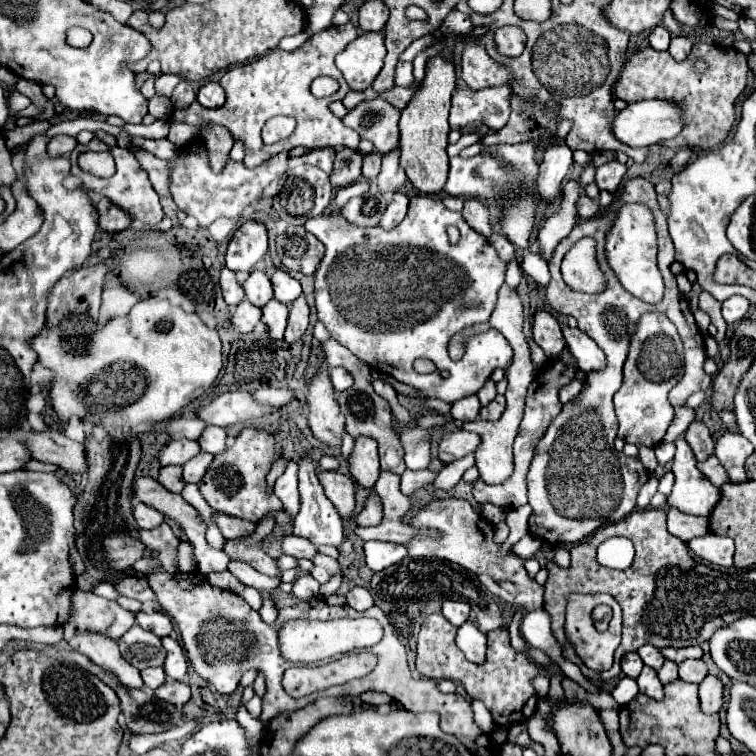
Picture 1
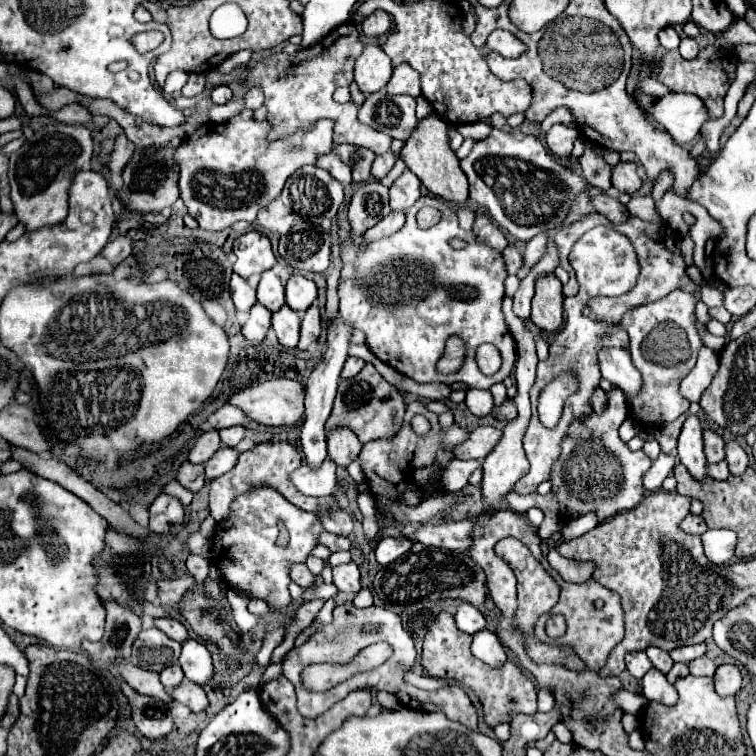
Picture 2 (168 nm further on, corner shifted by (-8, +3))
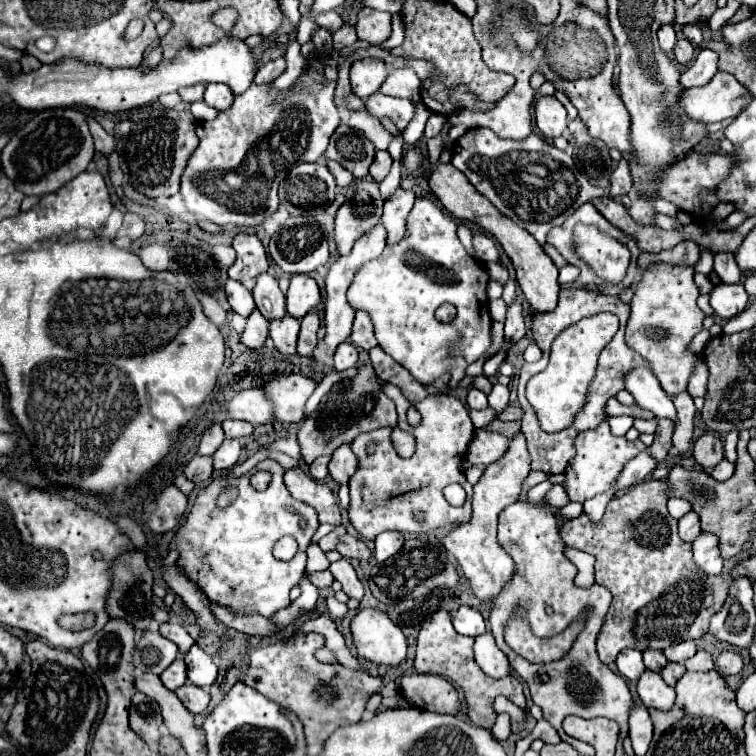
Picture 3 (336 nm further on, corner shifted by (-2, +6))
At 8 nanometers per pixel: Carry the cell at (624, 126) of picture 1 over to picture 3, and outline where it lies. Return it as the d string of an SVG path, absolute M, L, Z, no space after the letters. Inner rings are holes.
M716 72L706 86L680 92L680 108L684 114L702 124L738 116L750 100L752 94L730 72Z

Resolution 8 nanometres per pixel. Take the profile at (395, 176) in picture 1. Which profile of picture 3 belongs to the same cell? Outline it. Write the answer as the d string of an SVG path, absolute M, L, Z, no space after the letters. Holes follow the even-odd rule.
M402 186L396 188L394 194L390 194L384 202L384 214L382 214L382 224L388 230L388 244L400 242L400 238L404 236L406 230L406 218L408 212L414 206L414 192L412 190L404 190Z

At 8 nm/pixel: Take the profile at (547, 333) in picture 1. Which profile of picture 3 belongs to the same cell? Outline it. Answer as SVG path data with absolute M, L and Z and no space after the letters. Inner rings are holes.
M426 162L426 176L428 176L430 190L436 194L436 198L442 202L442 206L450 214L454 214L460 220L476 222L478 226L482 226L484 230L492 232L498 238L498 242L502 244L502 248L506 250L506 254L510 256L510 260L514 264L518 284L526 296L530 310L542 312L542 314L552 312L558 304L558 292L560 292L558 268L544 254L542 246L534 240L534 236L530 236L526 230L512 224L512 220L508 220L506 216L496 212L496 208L492 208L492 204L488 204L488 200L484 200L484 196L480 196L480 192L476 192L476 188L472 188L472 184L468 184L468 180L462 176L462 172L456 172L456 168L452 168L450 162L448 164Z

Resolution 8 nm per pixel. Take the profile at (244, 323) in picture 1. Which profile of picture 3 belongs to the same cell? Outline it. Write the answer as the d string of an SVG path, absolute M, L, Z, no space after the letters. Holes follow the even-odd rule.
M254 308L242 332L242 344L246 344L248 348L260 348L266 336L268 336L268 320L260 314L258 308Z

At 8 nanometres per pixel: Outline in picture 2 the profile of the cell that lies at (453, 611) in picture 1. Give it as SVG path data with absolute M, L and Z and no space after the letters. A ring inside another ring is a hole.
M462 603L458 607L458 613L456 613L456 625L460 631L474 635L486 627L486 619L474 605Z

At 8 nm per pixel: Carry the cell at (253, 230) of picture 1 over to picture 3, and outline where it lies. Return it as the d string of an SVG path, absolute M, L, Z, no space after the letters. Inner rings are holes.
M236 234L232 242L236 250L236 262L230 266L228 276L232 280L246 280L246 278L256 278L258 274L268 270L268 258L262 242L252 236L252 234Z

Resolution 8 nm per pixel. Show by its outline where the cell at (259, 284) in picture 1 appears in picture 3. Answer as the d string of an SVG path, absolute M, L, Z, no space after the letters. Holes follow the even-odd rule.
M268 272L258 276L258 282L256 282L252 294L254 294L254 302L264 318L272 320L272 318L282 318L286 314L286 302L284 302L286 298L284 298L282 290L278 288L278 280L272 278Z

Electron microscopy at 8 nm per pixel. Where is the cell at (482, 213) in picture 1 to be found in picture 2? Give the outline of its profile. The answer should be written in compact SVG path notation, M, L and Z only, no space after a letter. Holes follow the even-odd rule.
M476 215L474 235L476 235L480 241L484 241L486 245L490 245L492 249L500 251L500 253L502 253L502 251L506 249L506 245L508 245L508 241L506 241L506 237L502 235L502 231L500 231L498 227L494 227L492 221L490 221L486 215Z

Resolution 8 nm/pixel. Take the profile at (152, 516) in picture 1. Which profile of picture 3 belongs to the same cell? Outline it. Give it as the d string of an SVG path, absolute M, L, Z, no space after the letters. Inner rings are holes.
M168 486L156 498L156 508L148 520L150 530L156 534L164 534L164 532L172 530L180 522L184 510L186 510L186 502L188 502L188 498L176 486Z

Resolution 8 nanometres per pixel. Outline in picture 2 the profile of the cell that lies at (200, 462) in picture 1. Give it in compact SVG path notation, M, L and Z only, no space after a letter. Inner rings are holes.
M222 445L222 447L218 449L218 455L214 455L214 459L210 459L210 461L204 463L204 467L206 467L206 479L212 481L212 479L228 473L228 471L236 465L238 455L240 455L240 453L238 453L234 447Z

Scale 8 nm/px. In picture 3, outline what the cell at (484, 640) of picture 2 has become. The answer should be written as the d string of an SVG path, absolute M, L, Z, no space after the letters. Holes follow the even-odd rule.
M484 632L484 634L476 636L476 642L474 642L474 660L492 678L504 678L510 672L508 658L496 646L494 636L490 632Z

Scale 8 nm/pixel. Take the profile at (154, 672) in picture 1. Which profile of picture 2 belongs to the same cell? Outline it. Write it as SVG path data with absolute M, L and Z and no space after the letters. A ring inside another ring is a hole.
M170 665L160 673L160 681L168 691L172 691L176 685L180 685L182 679L184 679L184 671L180 665Z

